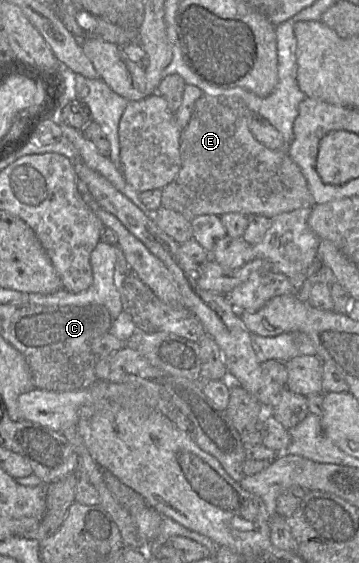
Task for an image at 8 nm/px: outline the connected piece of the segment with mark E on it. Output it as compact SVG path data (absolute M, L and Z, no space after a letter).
M203 93L197 99L191 118L180 135L181 167L174 180L162 189L162 207L179 212L191 221L199 215L221 216L232 212L273 218L315 205L304 175L288 153L270 149L253 136L247 123L248 112L251 111L238 97Z

